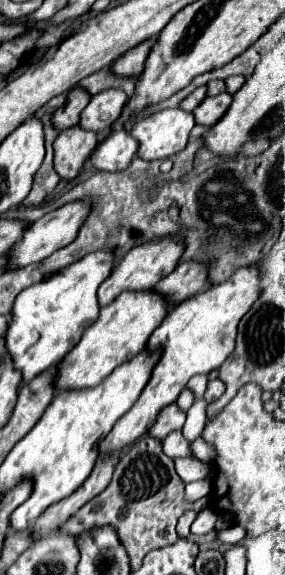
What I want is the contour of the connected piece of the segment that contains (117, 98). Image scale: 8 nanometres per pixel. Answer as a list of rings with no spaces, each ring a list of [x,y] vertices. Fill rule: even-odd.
[[[109,88],[105,92],[99,92],[91,98],[87,108],[81,112],[79,124],[87,130],[103,134],[119,118],[125,102],[127,102],[127,94],[117,88]]]

